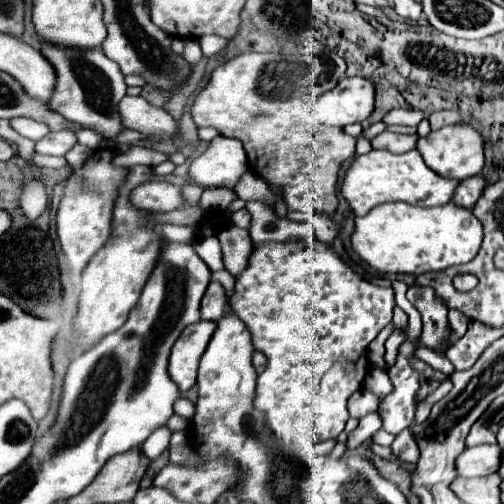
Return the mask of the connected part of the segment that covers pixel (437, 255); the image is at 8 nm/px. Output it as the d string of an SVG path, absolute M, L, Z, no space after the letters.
M404 202L374 206L366 216L356 218L350 236L352 250L380 274L436 272L470 262L482 242L482 224L472 210L444 204L436 208L418 208Z

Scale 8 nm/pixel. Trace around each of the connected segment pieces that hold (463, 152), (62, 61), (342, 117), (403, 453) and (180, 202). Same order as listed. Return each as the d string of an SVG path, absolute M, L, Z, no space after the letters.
M456 124L456 126L444 126L442 130L430 132L424 138L418 138L418 152L422 154L426 166L434 170L436 174L442 174L446 178L464 180L470 176L476 176L484 166L484 144L482 136L470 128L468 124Z
M42 42L42 54L50 58L58 78L50 106L58 110L66 120L98 132L106 140L116 138L124 130L122 118L118 114L118 102L120 98L126 96L126 84L118 64L106 58L102 50L80 52L80 50L56 48L44 42Z
M344 78L334 90L320 94L312 102L312 112L322 124L348 126L366 120L374 110L374 84L368 78Z
M410 428L410 430L402 430L402 432L396 436L396 440L394 440L394 444L392 444L392 450L394 450L394 454L396 454L400 460L404 460L404 462L416 462L416 460L418 460L418 444L414 442L414 432L412 432L412 428Z
M158 180L136 186L136 190L130 194L130 202L136 208L158 210L158 212L168 212L186 204L186 200L182 198L182 188Z

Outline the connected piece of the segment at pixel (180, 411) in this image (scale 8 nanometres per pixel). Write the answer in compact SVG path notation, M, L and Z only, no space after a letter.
M180 396L178 400L176 400L176 404L174 404L174 412L178 414L178 416L184 416L184 418L192 418L194 416L194 404L190 402L190 400L186 400L184 396Z

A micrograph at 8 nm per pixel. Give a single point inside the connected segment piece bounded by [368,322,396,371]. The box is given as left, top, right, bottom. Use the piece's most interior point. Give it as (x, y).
(377, 347)

